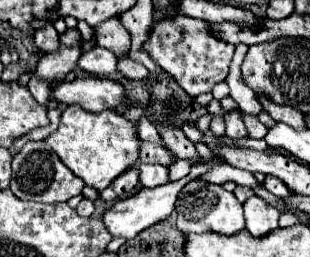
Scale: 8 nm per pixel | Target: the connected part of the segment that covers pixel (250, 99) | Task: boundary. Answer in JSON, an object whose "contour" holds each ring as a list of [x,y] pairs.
{"contour":[[[238,44],[236,46],[226,84],[230,86],[230,96],[234,98],[234,102],[238,104],[238,108],[242,112],[246,112],[246,114],[260,114],[262,112],[262,104],[258,102],[256,94],[246,88],[246,84],[242,82],[242,76],[240,76],[240,66],[242,66],[242,60],[244,60],[246,52],[248,52],[246,44]]]}

